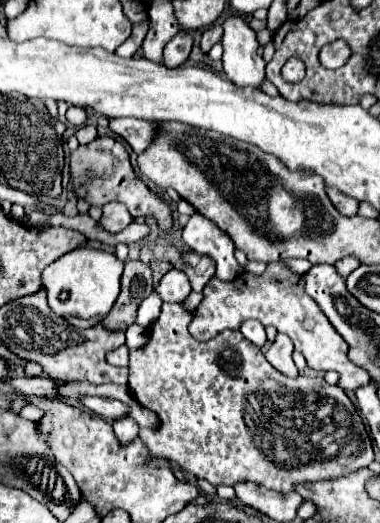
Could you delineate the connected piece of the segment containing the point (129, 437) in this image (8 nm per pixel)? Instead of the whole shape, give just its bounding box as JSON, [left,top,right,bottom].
[112,416,138,444]

